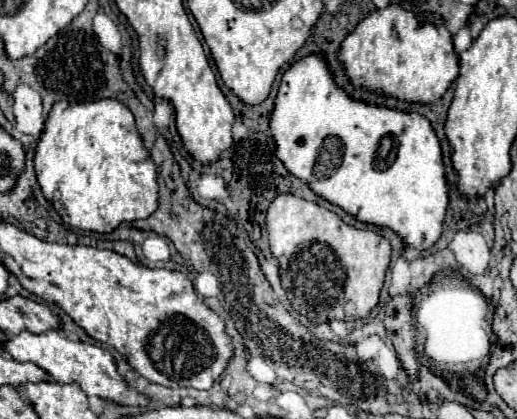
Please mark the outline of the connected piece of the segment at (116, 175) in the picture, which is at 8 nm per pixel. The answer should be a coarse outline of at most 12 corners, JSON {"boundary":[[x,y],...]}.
{"boundary":[[117,100],[53,104],[33,164],[73,228],[157,208]]}

